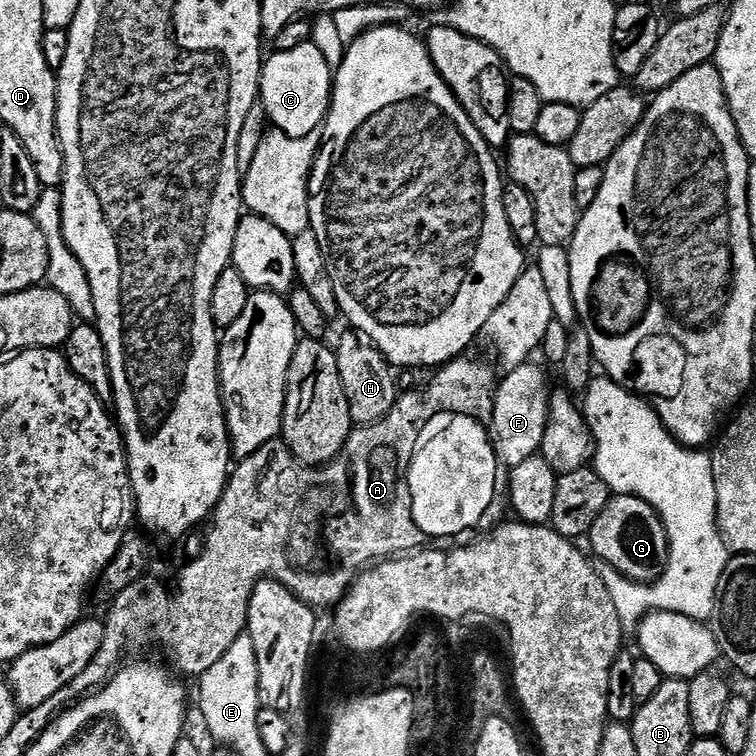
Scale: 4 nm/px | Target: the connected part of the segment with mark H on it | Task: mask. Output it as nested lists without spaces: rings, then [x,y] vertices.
[[[355,330],[347,331],[342,333],[340,341],[334,344],[334,351],[338,362],[338,374],[346,390],[346,402],[350,406],[350,418],[356,426],[377,424],[397,402],[397,373],[393,365],[389,364],[374,346],[370,334],[362,334]]]

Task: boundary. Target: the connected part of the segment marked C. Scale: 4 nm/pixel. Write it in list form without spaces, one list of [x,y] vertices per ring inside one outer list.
[[[314,43],[294,46],[294,50],[273,51],[260,69],[260,98],[264,115],[273,129],[294,139],[311,137],[328,119],[328,106],[332,102],[334,69],[326,62]]]

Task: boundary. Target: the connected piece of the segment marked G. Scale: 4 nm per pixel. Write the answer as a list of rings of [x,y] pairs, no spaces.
[[[613,495],[602,510],[602,514],[594,518],[594,526],[588,531],[586,540],[587,543],[592,543],[591,555],[597,561],[605,560],[614,571],[621,572],[619,575],[623,579],[647,586],[662,575],[664,568],[668,565],[668,535],[660,534],[663,528],[664,523],[660,521],[658,513],[642,498]]]

